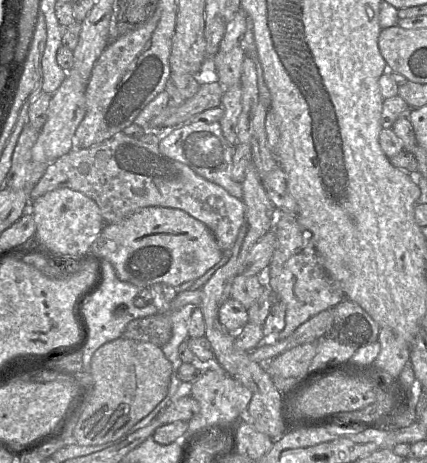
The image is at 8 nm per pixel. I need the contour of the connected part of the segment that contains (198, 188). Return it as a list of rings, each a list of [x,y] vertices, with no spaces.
[[[120,132],[93,147],[73,148],[68,154],[48,164],[43,176],[30,192],[30,204],[51,191],[70,189],[94,200],[106,223],[118,223],[135,211],[146,207],[180,209],[205,224],[223,252],[231,250],[244,222],[244,202],[230,195],[221,186],[199,176],[187,165],[164,156],[158,145],[142,142]]]

